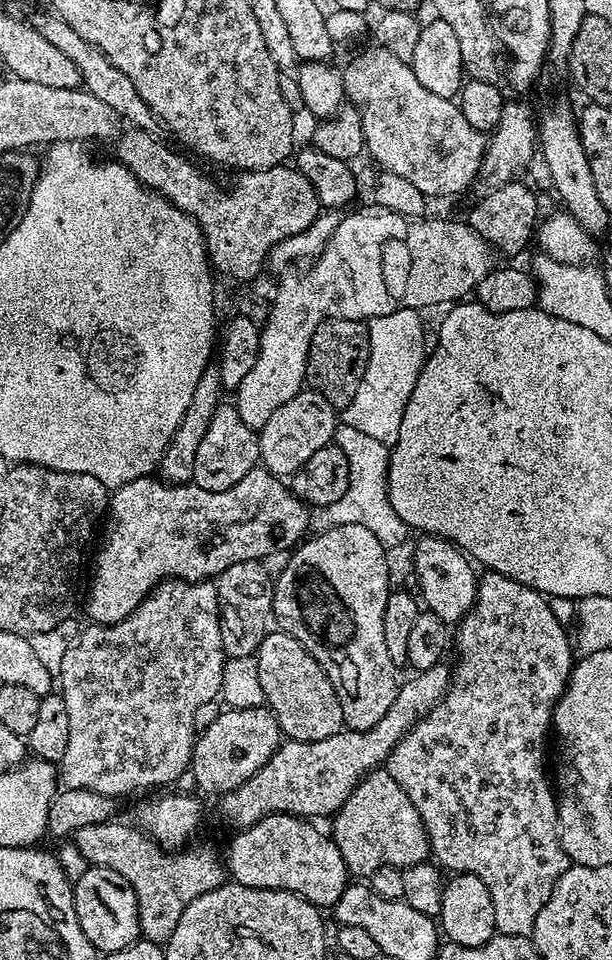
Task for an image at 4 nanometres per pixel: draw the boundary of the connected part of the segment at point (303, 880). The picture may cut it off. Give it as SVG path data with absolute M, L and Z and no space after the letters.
M276 812L272 816L262 818L256 824L251 824L249 828L237 831L237 836L228 844L228 856L226 852L227 875L242 886L284 888L321 910L331 909L348 888L350 873L335 842L325 833L323 836L312 824L315 823L299 816L287 816L284 812Z

